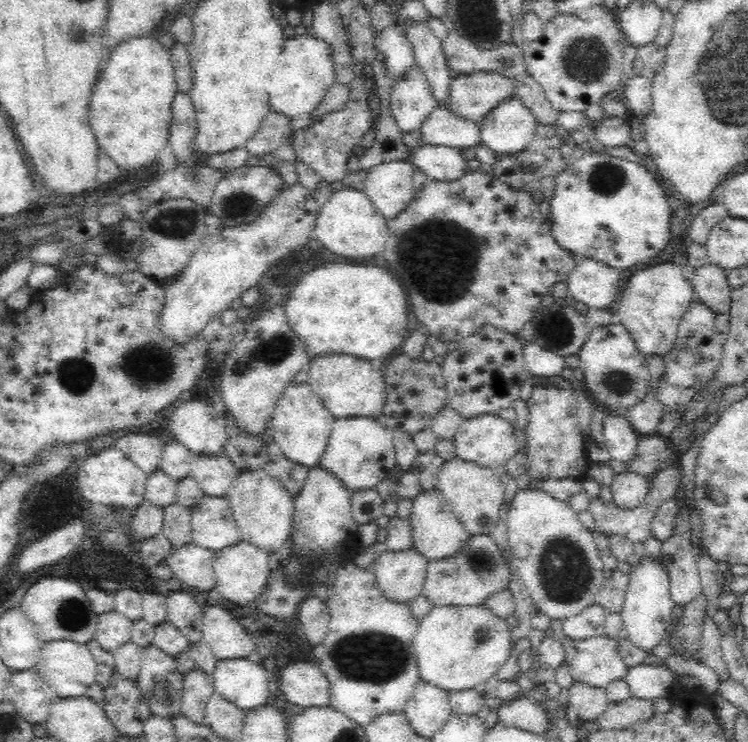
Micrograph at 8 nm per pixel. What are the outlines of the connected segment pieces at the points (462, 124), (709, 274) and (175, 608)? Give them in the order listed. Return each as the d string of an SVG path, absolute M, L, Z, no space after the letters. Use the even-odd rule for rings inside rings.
M436 106L421 126L424 142L442 145L457 151L483 144L480 123L446 106Z
M714 263L695 267L694 274L688 278L694 289L694 297L702 305L719 316L726 316L730 311L729 285L724 269Z
M172 594L166 600L167 616L165 621L174 625L188 641L188 646L196 645L202 638L201 626L203 608L188 594Z

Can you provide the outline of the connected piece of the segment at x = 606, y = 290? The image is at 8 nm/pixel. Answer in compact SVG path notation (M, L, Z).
M598 261L575 263L564 280L567 294L590 309L614 306L623 289L620 272Z

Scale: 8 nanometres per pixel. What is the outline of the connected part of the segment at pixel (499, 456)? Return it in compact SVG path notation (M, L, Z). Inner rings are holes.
M485 414L482 417L463 419L452 435L455 461L470 462L487 469L501 470L508 460L517 454L513 423L509 423L499 414Z

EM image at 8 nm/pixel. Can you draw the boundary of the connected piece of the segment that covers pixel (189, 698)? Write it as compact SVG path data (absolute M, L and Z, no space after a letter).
M196 666L190 672L183 674L180 711L190 722L203 724L204 706L214 688L213 677L206 676Z

